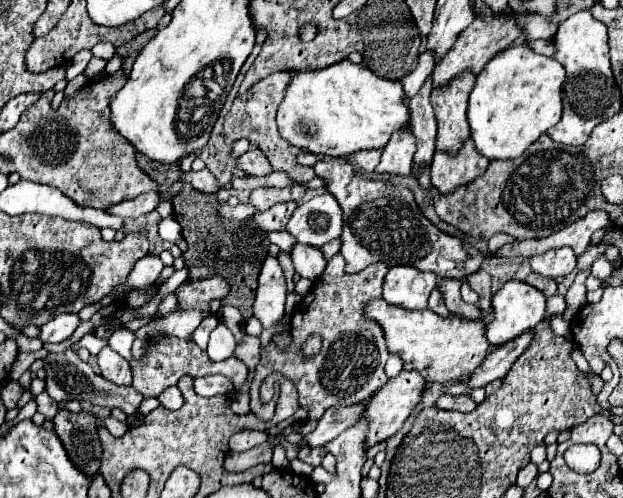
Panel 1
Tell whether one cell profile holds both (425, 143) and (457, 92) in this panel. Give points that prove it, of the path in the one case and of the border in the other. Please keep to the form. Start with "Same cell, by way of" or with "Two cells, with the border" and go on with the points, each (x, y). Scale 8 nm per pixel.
Two cells, with the border (434, 89), (432, 89), (430, 101), (433, 105), (435, 116), (438, 122), (438, 132), (436, 135), (435, 142), (436, 152)

